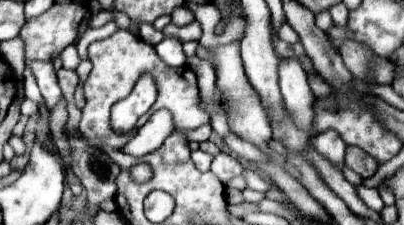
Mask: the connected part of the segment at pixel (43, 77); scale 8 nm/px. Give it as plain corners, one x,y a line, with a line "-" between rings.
26,60
26,64
32,68
36,80
38,80
38,88
46,100
46,106
52,108
60,96
62,90
58,86
58,78
56,78
56,70
52,66
52,60
42,60
42,62
34,62
34,60

